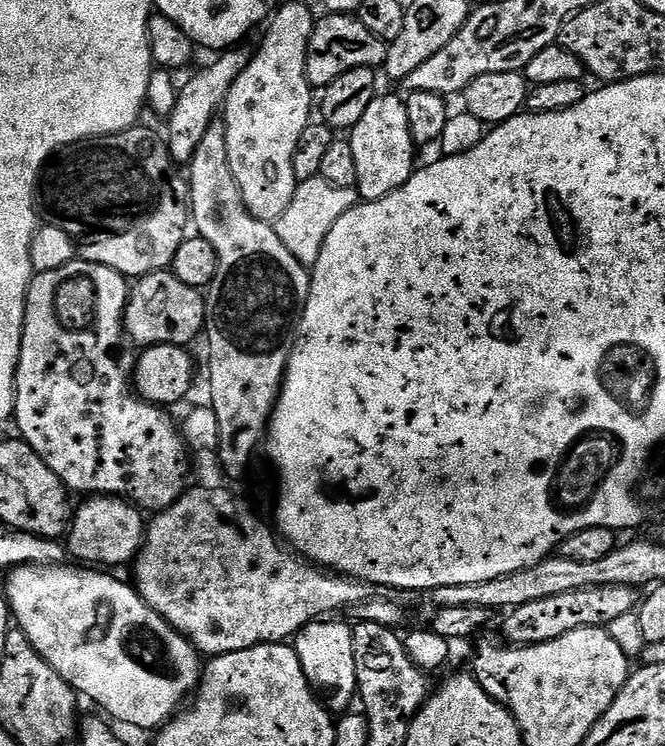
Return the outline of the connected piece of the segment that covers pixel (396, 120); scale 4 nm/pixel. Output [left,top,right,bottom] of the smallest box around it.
[350,94,418,201]

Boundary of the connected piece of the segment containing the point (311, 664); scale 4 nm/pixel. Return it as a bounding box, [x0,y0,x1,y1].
[293,619,357,714]

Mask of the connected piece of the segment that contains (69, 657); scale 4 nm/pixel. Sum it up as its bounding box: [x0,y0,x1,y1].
[7,564,202,730]

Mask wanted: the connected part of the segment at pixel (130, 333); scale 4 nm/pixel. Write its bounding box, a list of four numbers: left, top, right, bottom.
[124,270,206,349]

